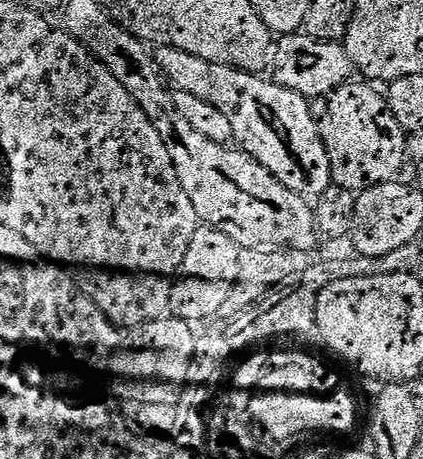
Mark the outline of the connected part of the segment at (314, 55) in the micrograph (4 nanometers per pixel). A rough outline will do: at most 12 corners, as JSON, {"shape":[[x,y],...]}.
{"shape":[[287,33],[273,77],[311,99],[351,81],[341,41]]}

